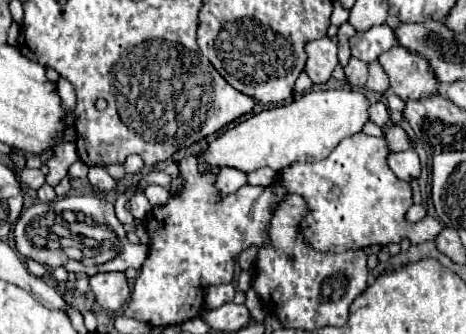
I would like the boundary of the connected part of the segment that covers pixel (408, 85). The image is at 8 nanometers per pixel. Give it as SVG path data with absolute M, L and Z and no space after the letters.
M403 47L389 49L379 55L379 65L389 77L391 89L403 99L423 99L437 93L439 83L423 57L409 53Z

